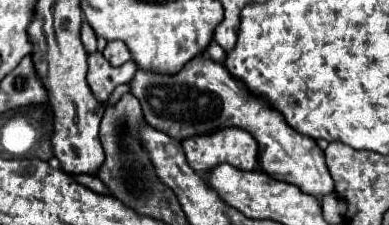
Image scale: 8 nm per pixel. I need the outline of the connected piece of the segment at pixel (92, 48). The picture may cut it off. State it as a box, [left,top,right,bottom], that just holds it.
[82,22,96,52]

